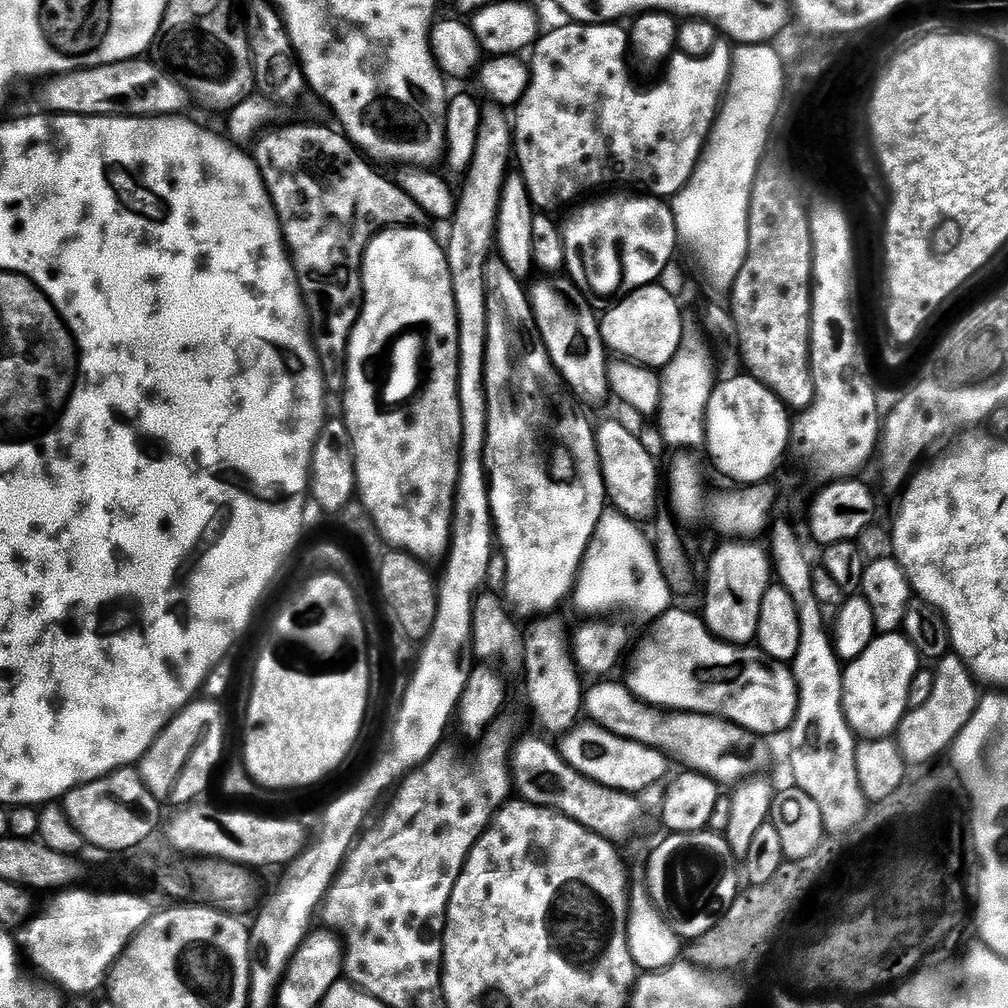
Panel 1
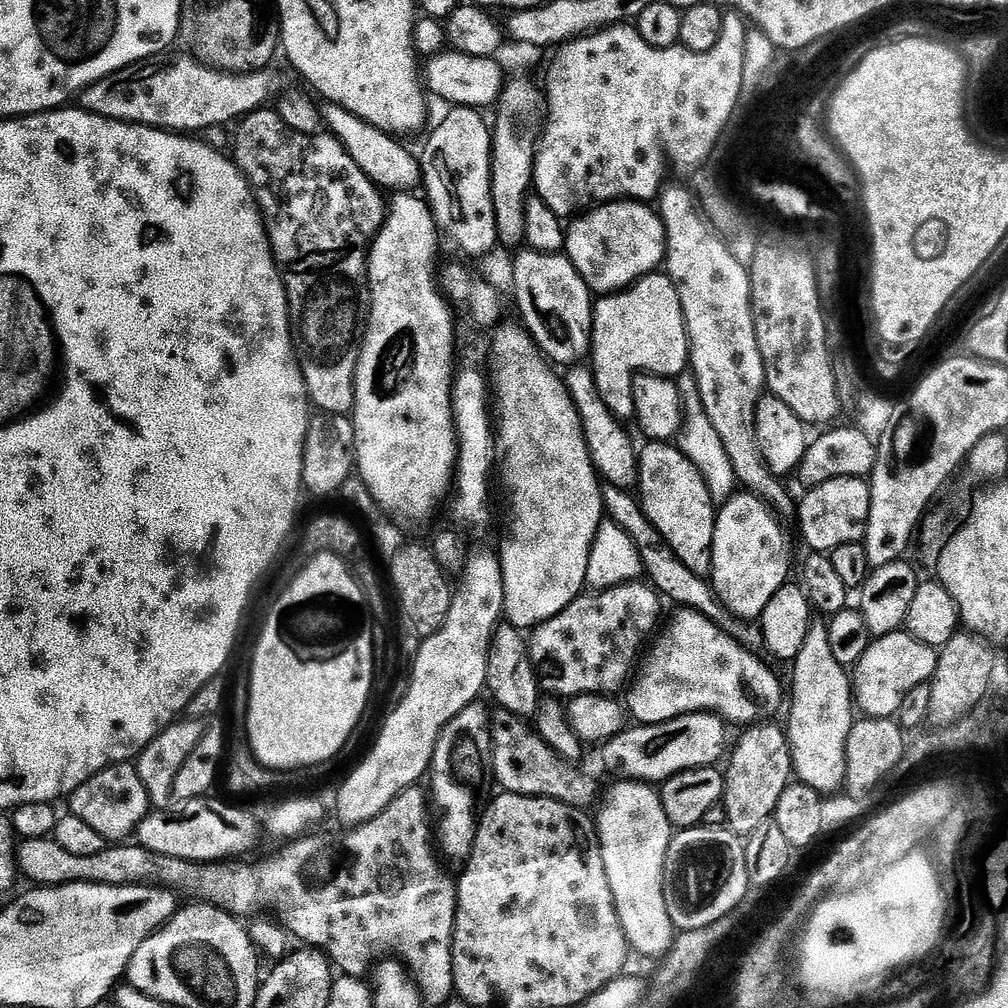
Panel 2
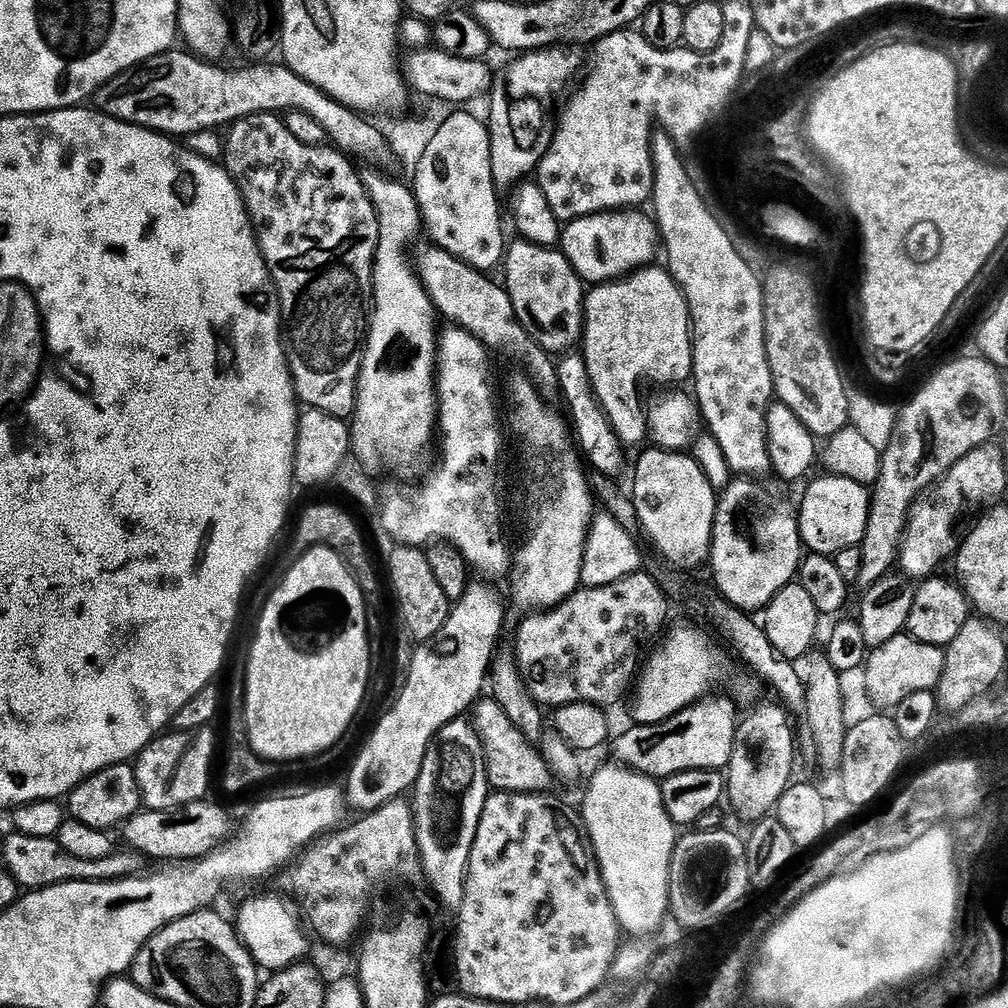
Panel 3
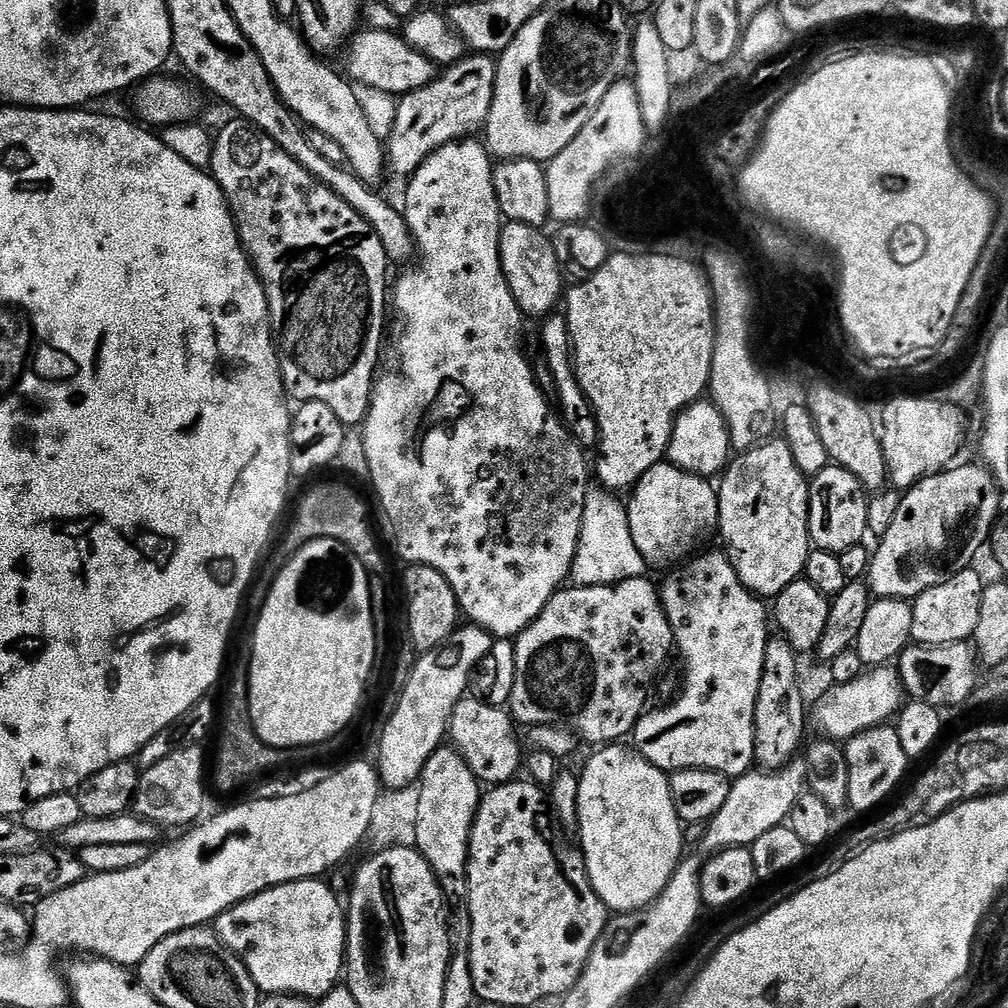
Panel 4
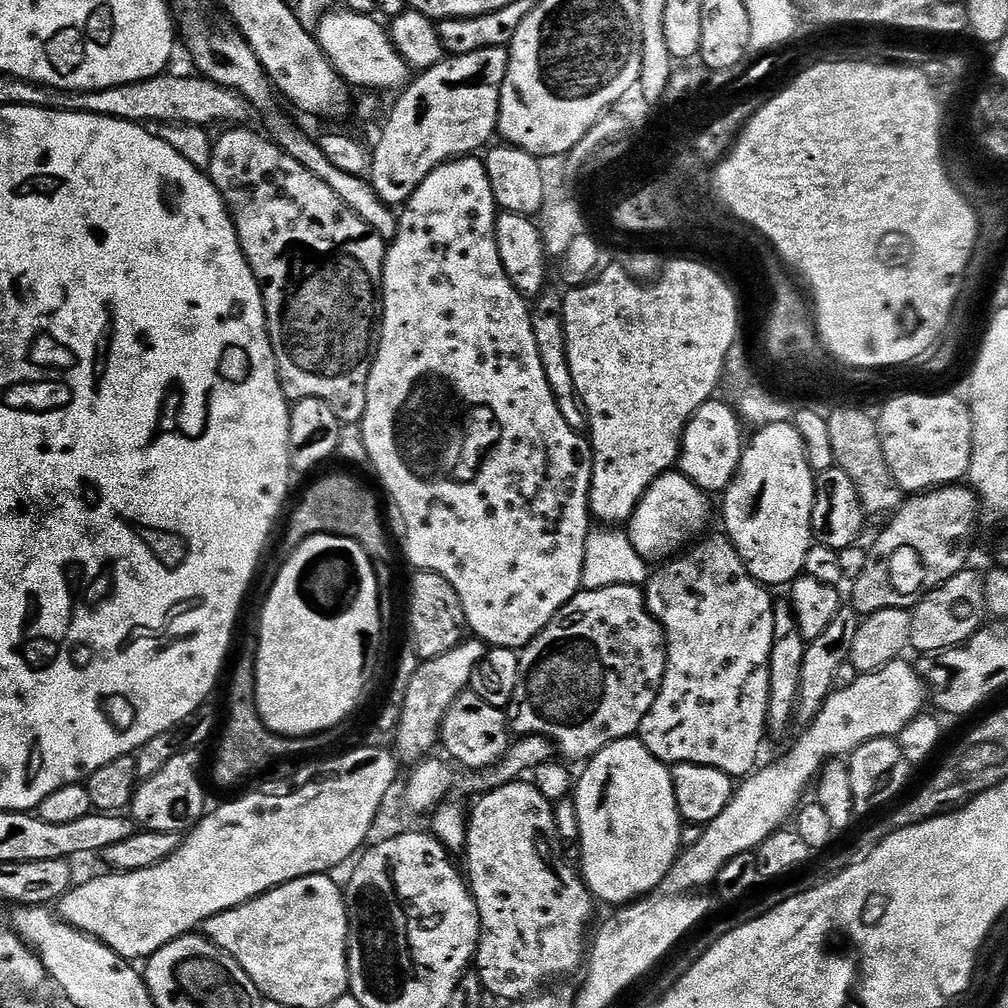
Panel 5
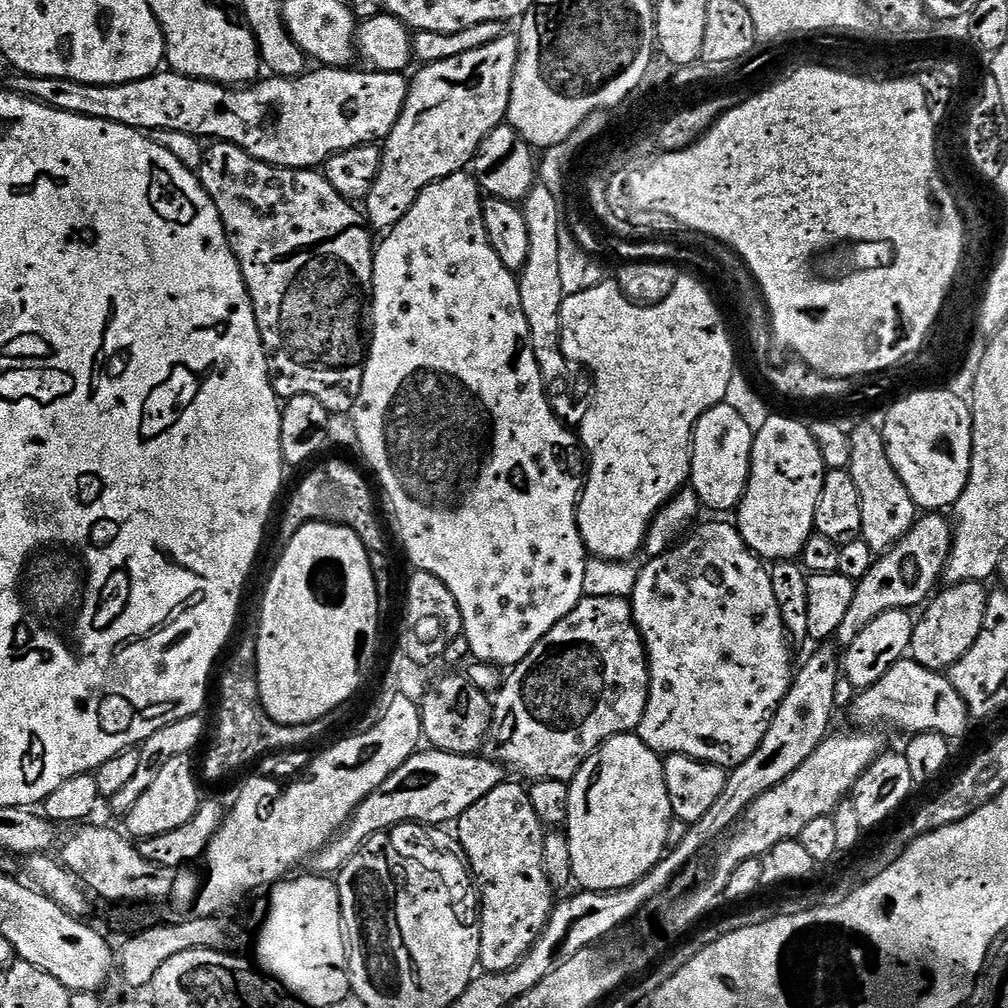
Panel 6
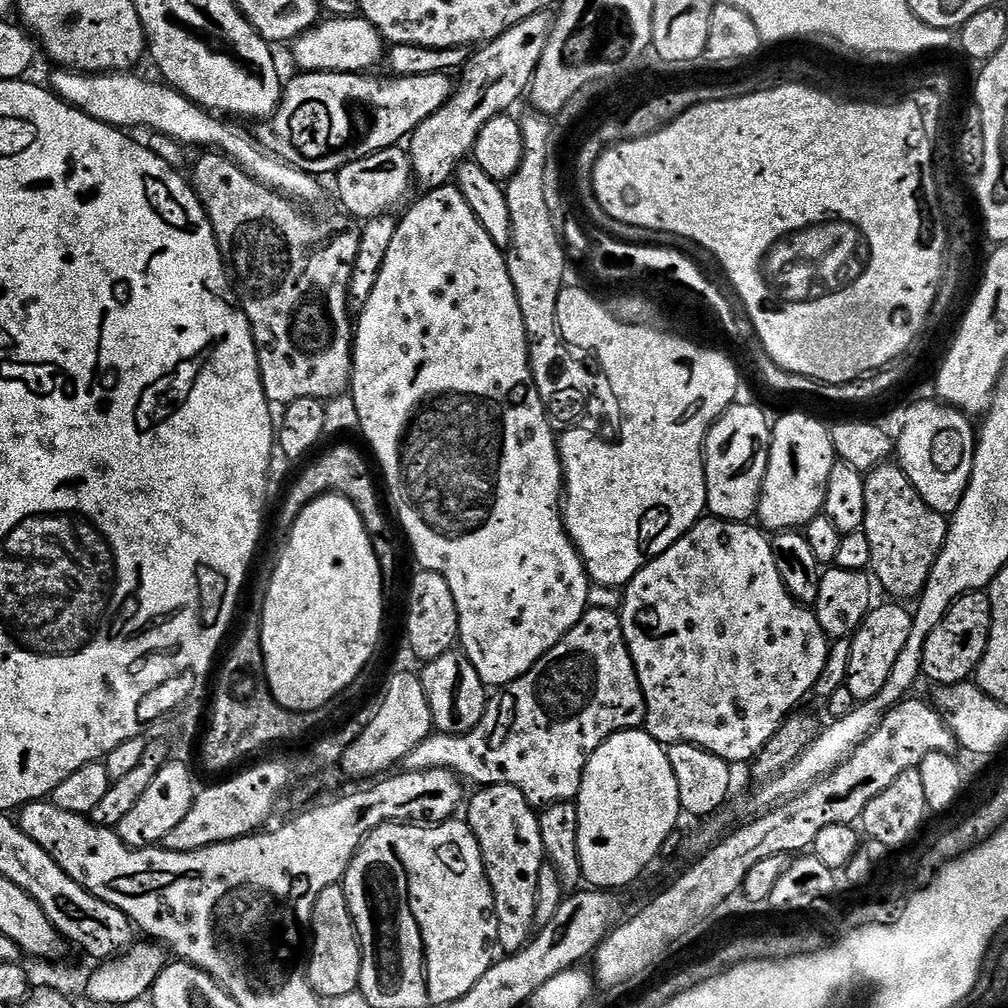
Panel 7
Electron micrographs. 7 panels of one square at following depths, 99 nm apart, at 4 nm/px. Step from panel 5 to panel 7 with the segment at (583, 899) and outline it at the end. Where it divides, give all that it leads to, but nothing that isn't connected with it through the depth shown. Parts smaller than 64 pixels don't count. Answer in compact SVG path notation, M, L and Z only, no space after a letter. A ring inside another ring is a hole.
M490 784L481 787L467 801L468 816L466 822L472 828L474 838L482 850L482 862L488 875L488 881L494 894L499 947L508 954L515 954L528 943L534 932L536 919L536 891L538 874L546 863L539 832L539 815L537 809L518 790L509 784Z

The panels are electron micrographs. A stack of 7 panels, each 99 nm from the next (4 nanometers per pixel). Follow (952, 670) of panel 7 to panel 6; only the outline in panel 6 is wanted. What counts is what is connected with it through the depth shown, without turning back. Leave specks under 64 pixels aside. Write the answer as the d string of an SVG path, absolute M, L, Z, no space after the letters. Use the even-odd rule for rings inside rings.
M973 582L945 587L945 592L937 591L923 609L924 617L915 621L912 629L911 659L931 668L933 672L944 672L953 668L966 654L966 650L970 650L970 646L978 642L978 634L982 634L984 629L990 595L989 589L984 588L987 587L983 583Z

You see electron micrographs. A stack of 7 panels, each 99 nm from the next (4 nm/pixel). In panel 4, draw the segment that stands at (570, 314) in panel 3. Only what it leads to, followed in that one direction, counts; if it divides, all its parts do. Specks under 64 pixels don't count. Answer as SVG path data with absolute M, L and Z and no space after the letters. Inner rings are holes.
M505 223L500 230L500 265L504 268L504 277L516 299L516 305L525 317L542 316L557 311L556 303L561 303L566 292L564 276L560 273L562 261L556 254L553 241L544 237L539 228L525 224Z

